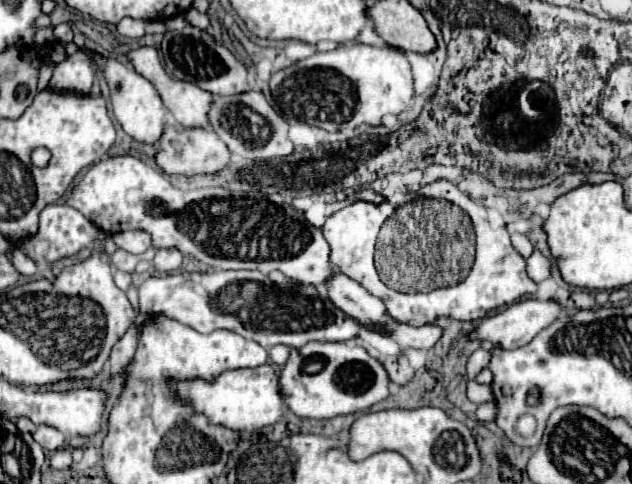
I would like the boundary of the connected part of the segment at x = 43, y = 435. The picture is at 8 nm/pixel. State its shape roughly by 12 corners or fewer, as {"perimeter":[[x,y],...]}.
{"perimeter":[[39,425],[33,439],[47,451],[61,449],[65,435]]}

